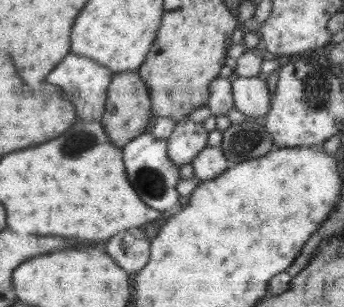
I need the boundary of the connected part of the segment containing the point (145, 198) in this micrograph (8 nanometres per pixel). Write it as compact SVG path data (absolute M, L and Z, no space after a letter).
M148 130L122 148L124 169L130 179L130 185L136 189L140 200L161 213L166 210L174 211L183 202L176 190L180 181L180 170L169 159L167 141L159 139Z

